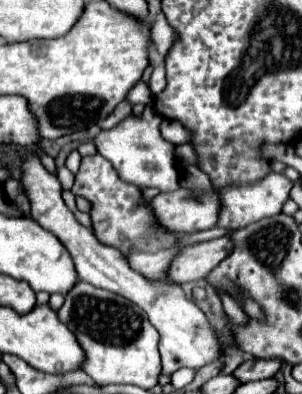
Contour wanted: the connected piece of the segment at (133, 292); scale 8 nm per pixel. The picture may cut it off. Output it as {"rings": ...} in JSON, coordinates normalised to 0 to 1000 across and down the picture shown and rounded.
{"rings":[[[86,396],[73,406],[73,452],[66,452],[73,482],[99,513],[99,548],[159,589],[172,589],[205,624],[232,640],[245,675],[252,675],[252,695],[258,711],[291,716],[318,731],[344,731],[364,741],[384,741],[424,761],[437,761],[450,777],[464,777],[497,822],[523,838],[530,848],[530,868],[523,868],[523,888],[536,904],[536,949],[570,949],[589,934],[636,934],[656,939],[662,929],[702,919],[709,909],[722,909],[722,863],[709,838],[695,832],[675,792],[609,751],[603,731],[589,721],[530,721],[530,716],[497,716],[477,701],[464,701],[457,690],[444,690],[424,665],[411,660],[411,650],[397,645],[397,635],[344,624],[318,609],[318,599],[305,594],[298,579],[272,574],[252,548],[238,543],[238,533],[225,533],[225,523],[205,508],[205,472],[185,452],[185,442],[159,437],[139,416],[132,401],[119,396]]]}

